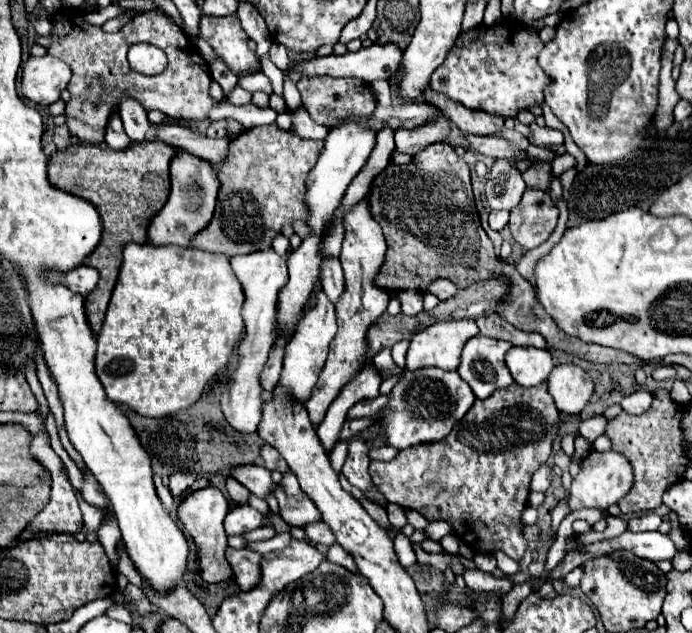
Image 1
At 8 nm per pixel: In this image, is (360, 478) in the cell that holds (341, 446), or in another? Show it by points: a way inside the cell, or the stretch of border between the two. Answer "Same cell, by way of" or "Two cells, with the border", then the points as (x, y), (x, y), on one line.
Two cells, with the border (341, 472), (342, 468), (344, 467), (344, 462), (346, 462), (346, 458), (348, 457), (348, 446), (350, 440)

